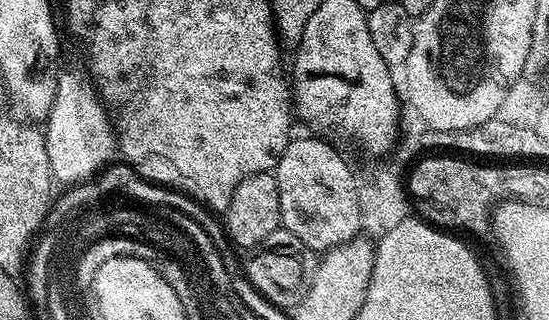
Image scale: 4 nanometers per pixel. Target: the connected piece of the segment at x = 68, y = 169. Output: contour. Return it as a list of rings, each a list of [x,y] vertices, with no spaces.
[[[83,69],[67,70],[56,79],[56,95],[46,119],[46,134],[55,181],[77,184],[91,179],[91,172],[103,157],[117,150],[118,134],[91,77]]]

